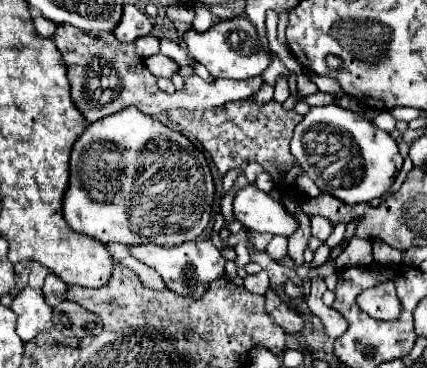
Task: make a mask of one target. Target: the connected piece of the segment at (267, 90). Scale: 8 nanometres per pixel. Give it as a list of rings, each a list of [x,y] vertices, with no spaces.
[[[263,83],[261,88],[254,95],[251,96],[251,99],[256,103],[262,105],[273,99],[274,95],[274,86]]]

